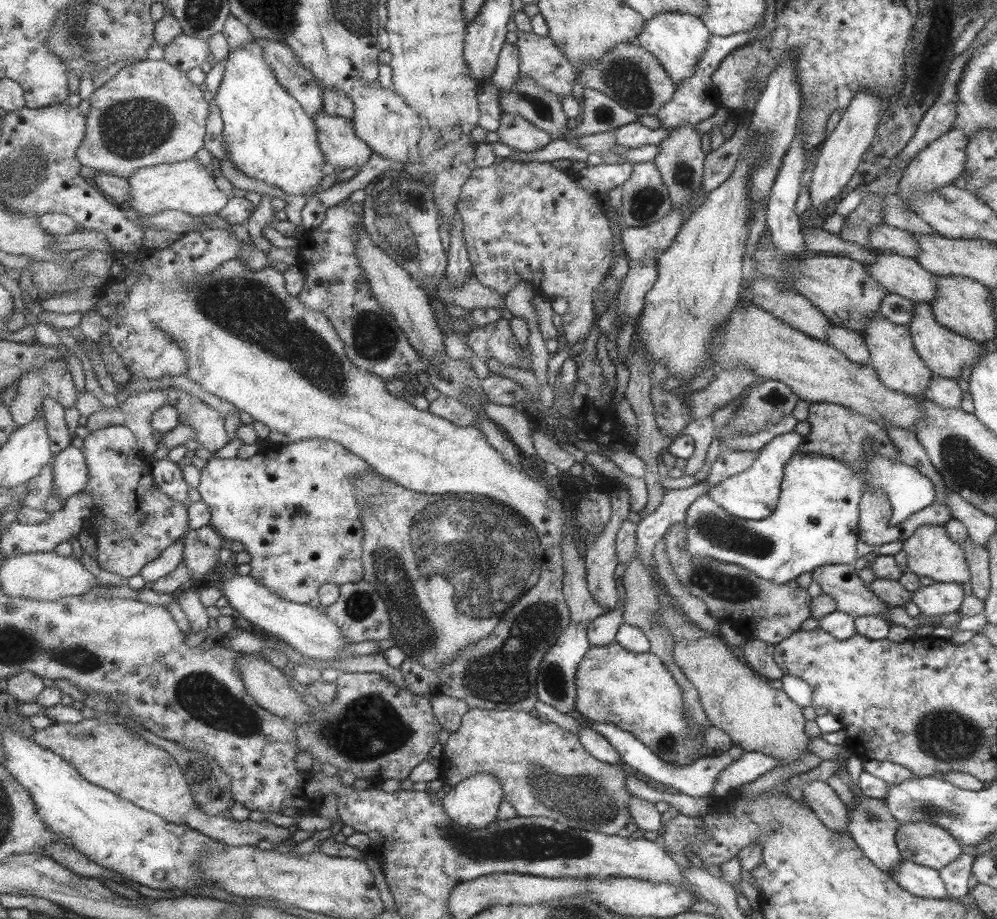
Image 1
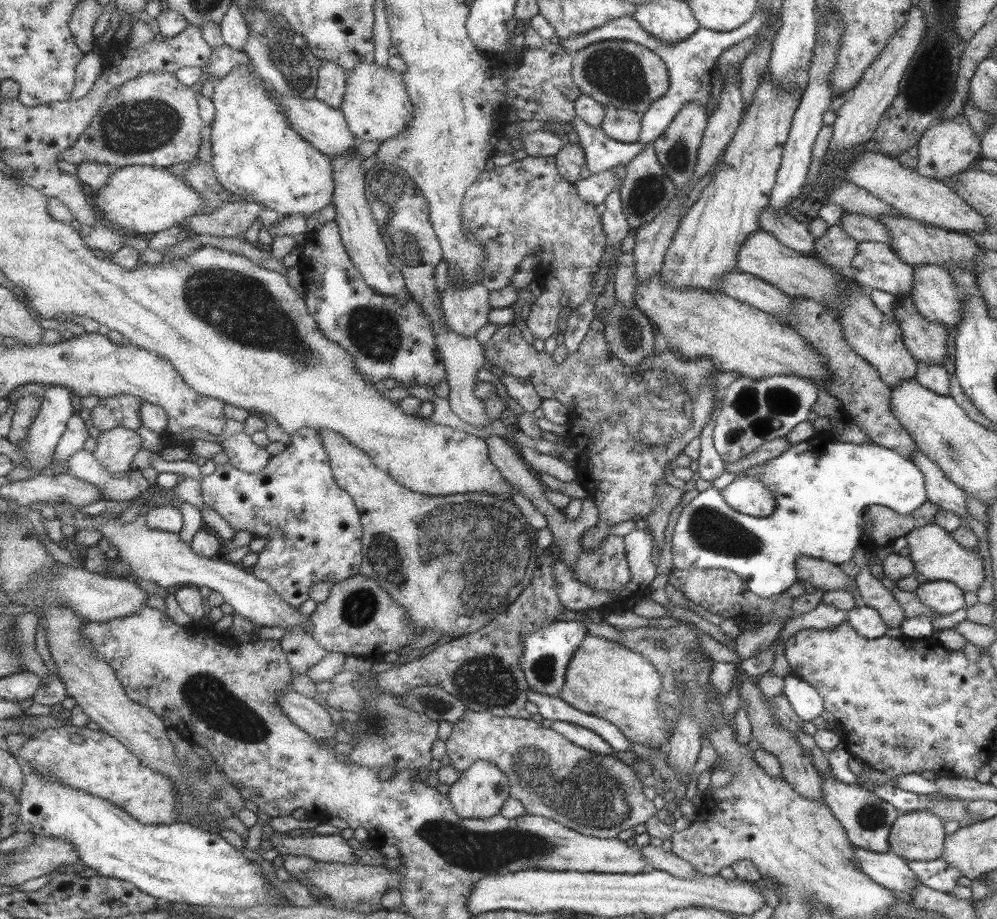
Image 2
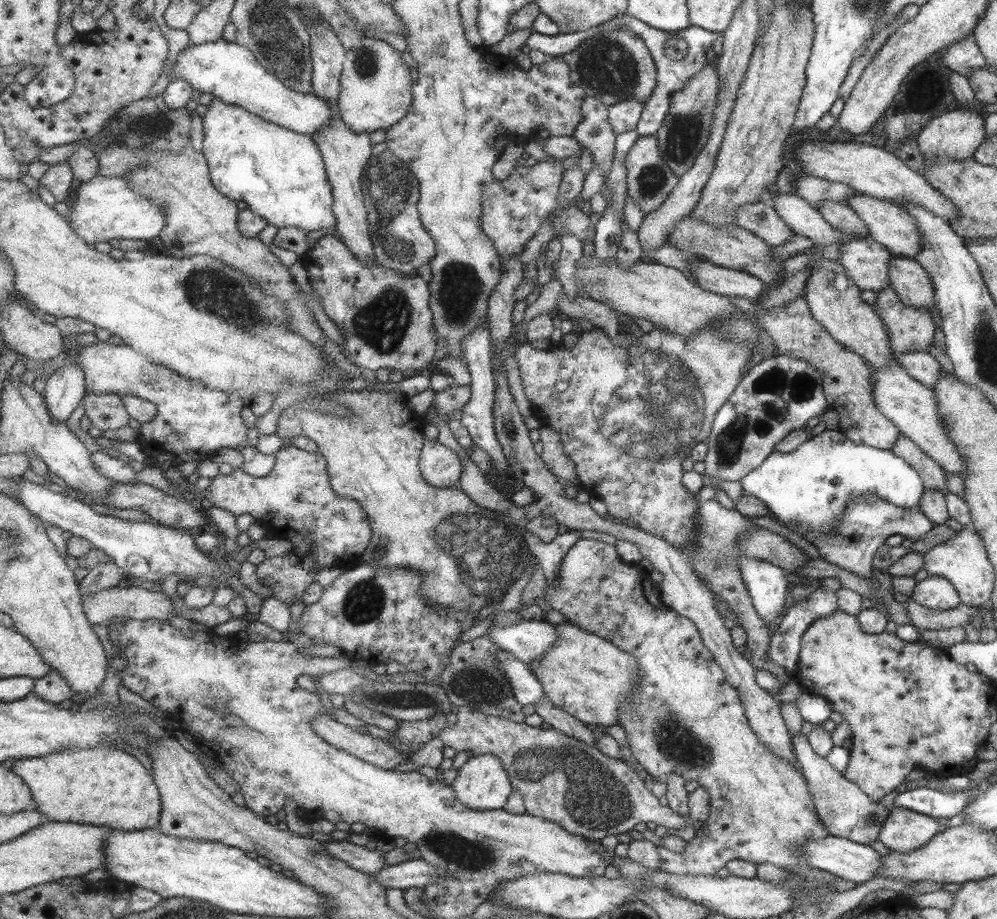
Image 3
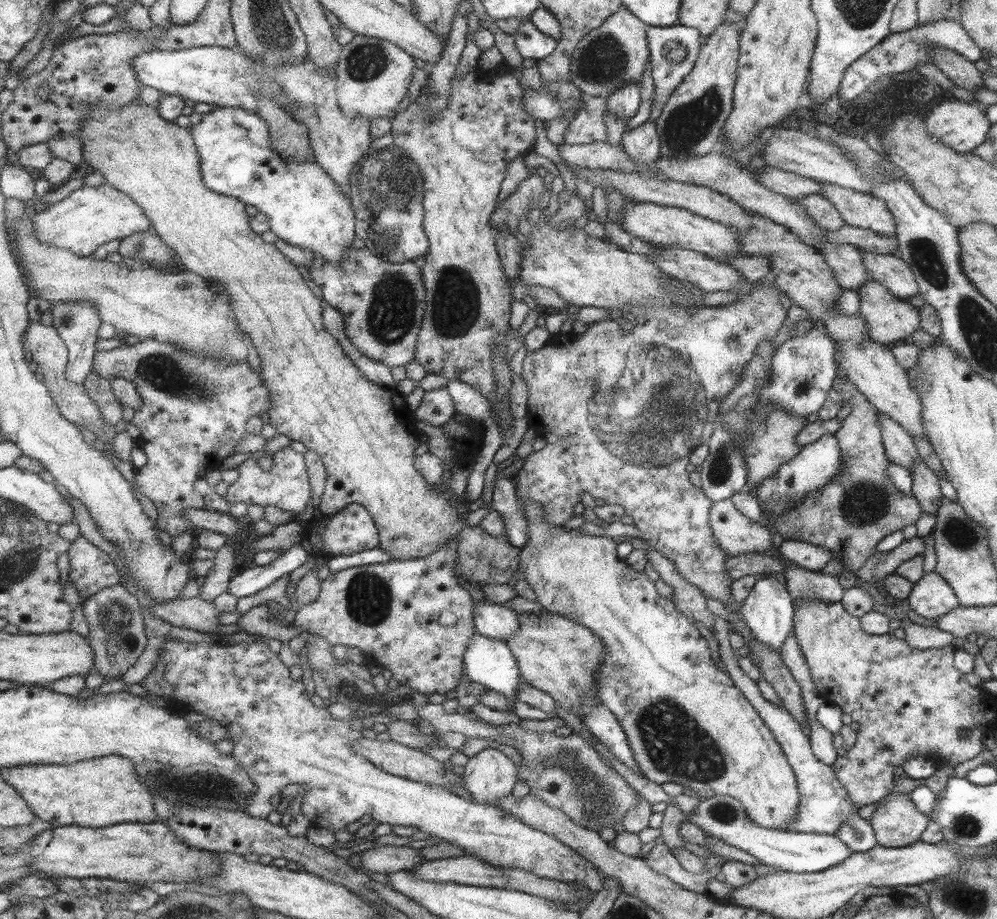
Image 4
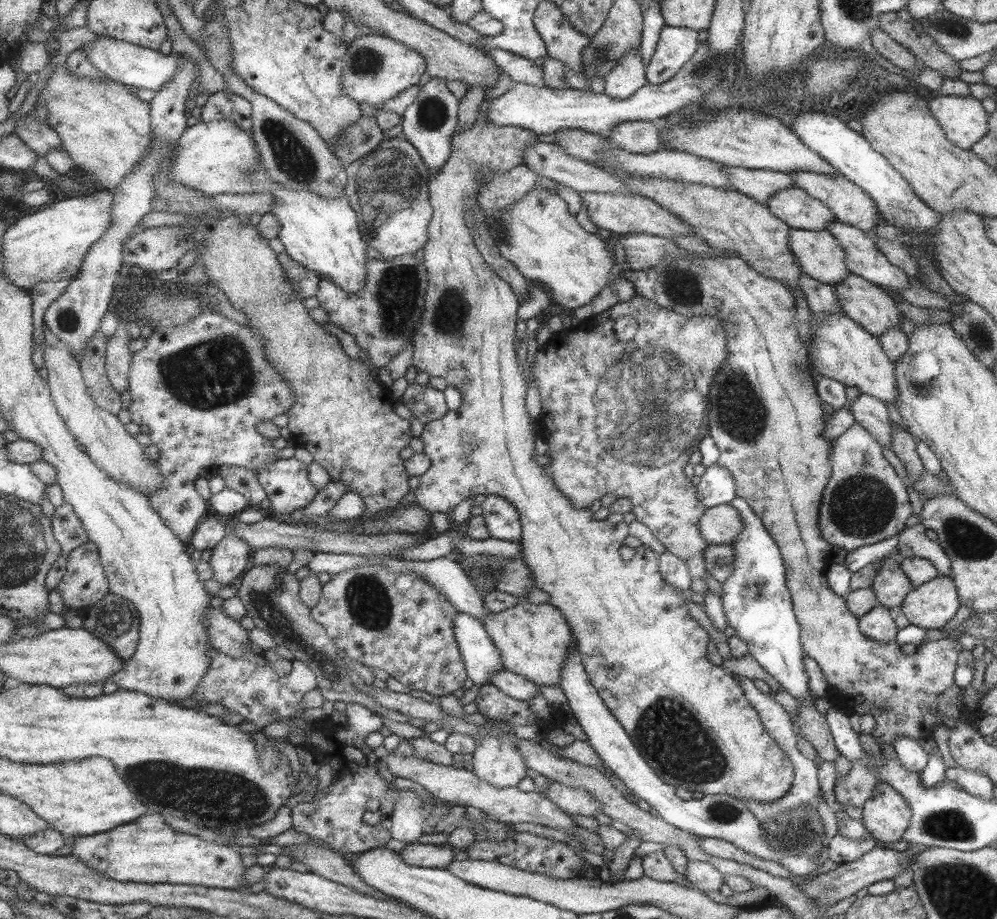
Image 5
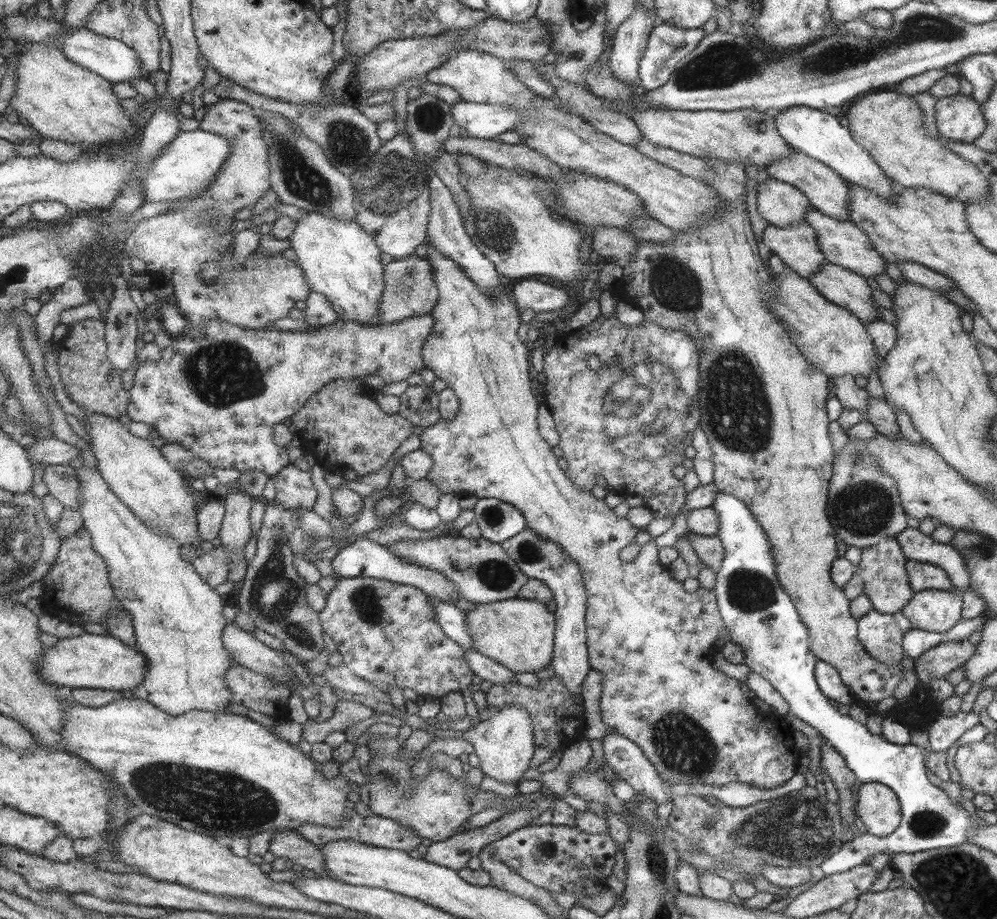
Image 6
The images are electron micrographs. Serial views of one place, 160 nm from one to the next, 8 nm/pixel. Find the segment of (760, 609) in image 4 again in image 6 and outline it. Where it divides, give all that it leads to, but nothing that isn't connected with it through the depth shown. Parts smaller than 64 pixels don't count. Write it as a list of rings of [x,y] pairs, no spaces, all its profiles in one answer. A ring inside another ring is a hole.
[[[719,491],[710,507],[718,520],[716,537],[724,551],[712,591],[717,596],[718,611],[730,641],[743,653],[743,663],[751,672],[769,682],[788,704],[795,718],[815,728],[826,743],[843,757],[857,783],[887,785],[902,805],[902,823],[890,835],[878,837],[866,832],[845,841],[834,855],[819,865],[824,876],[847,872],[863,865],[865,858],[885,850],[895,854],[913,854],[969,843],[966,830],[981,826],[975,825],[963,807],[951,802],[939,787],[931,785],[925,777],[924,766],[939,780],[949,780],[945,765],[946,751],[931,751],[923,764],[925,749],[909,745],[909,726],[903,724],[903,720],[891,714],[884,716],[881,735],[875,736],[863,724],[855,722],[849,715],[839,714],[829,704],[829,699],[823,696],[815,680],[817,658],[811,652],[810,632],[799,620],[797,609],[778,583],[769,543],[763,531],[754,522],[747,507],[733,496]]]

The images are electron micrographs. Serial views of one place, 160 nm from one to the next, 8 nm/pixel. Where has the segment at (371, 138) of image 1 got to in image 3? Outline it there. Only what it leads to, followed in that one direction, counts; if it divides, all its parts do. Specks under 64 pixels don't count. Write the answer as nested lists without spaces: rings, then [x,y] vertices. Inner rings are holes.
[[[373,36],[363,37],[357,46],[346,50],[342,62],[342,77],[339,84],[338,99],[336,100],[343,122],[356,133],[371,133],[380,128],[387,130],[391,125],[397,123],[399,119],[406,115],[411,104],[412,83],[409,70],[401,59],[399,51],[393,49],[385,41],[373,39]]]

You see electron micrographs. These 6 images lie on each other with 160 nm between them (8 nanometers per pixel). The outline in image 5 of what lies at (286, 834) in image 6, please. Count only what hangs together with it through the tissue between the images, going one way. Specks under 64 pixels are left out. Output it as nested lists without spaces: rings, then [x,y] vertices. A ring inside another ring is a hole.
[[[309,843],[292,844],[284,846],[283,848],[284,852],[288,852],[287,855],[292,860],[301,862],[301,864],[304,864],[311,873],[318,874],[321,878],[325,878],[325,880],[342,884],[343,886],[347,886],[348,888],[355,890],[355,892],[359,892],[359,894],[367,894],[367,896],[373,896],[373,898],[377,898],[377,900],[387,900],[387,902],[389,902],[389,900],[393,900],[393,902],[399,902],[395,899],[387,897],[383,893],[379,893],[377,890],[371,889],[371,886],[367,886],[359,878],[359,876],[353,872],[353,869],[346,862],[343,856],[335,851]]]

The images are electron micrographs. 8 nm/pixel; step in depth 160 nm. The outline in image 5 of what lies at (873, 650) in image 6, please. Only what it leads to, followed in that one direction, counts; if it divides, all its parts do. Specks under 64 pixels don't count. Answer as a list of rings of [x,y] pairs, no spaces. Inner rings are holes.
[[[877,606],[858,617],[858,628],[863,636],[870,637],[875,642],[897,642],[897,628],[885,607]]]

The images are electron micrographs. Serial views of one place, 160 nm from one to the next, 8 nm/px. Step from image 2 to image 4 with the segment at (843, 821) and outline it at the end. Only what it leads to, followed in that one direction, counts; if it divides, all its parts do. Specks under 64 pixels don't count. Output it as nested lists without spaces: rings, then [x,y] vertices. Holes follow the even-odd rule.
[[[715,615],[713,616],[713,626],[714,634],[712,635],[712,640],[714,641],[714,649],[719,663],[724,668],[724,671],[729,674],[735,688],[750,702],[755,712],[761,717],[763,724],[770,729],[770,733],[778,741],[782,752],[786,755],[786,761],[790,764],[794,775],[797,777],[798,808],[795,811],[794,819],[788,824],[788,828],[797,832],[832,835],[849,815],[856,814],[856,810],[852,808],[845,789],[834,777],[831,767],[825,766],[813,756],[810,749],[810,742],[801,731],[802,726],[798,722],[795,722],[783,707],[763,700],[756,683],[741,670],[741,667],[736,661],[736,652],[730,647],[728,641],[731,631],[727,629],[730,626],[727,619],[724,620]]]

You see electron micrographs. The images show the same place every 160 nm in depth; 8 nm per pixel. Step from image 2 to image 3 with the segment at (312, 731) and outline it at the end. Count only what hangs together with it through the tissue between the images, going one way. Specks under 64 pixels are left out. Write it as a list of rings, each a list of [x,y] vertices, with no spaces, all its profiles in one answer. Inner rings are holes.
[[[325,713],[314,718],[316,735],[327,744],[380,769],[391,771],[406,758],[387,740],[373,738],[361,729],[343,725]]]

